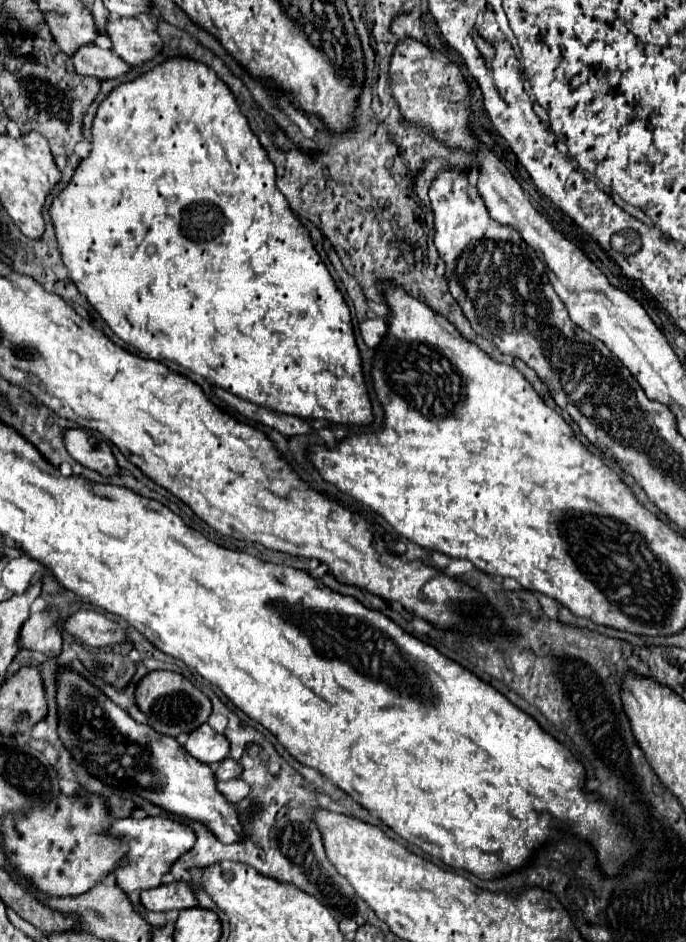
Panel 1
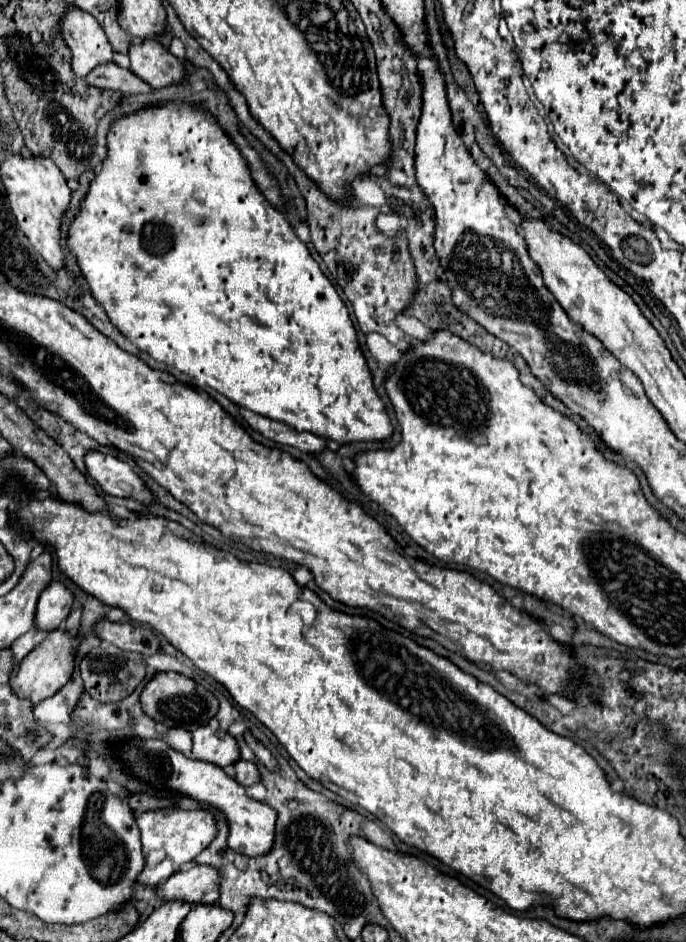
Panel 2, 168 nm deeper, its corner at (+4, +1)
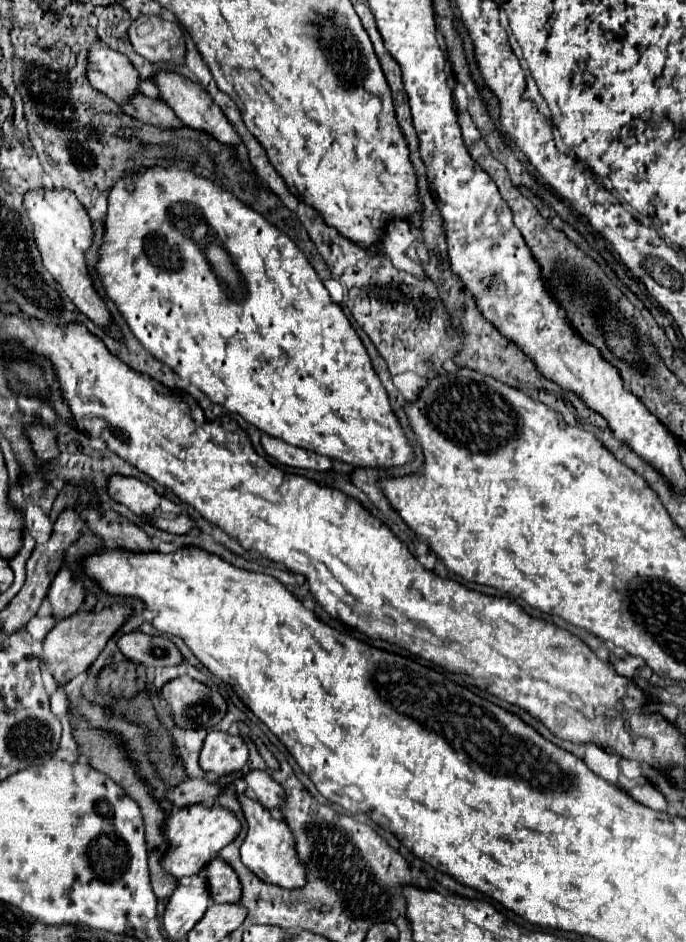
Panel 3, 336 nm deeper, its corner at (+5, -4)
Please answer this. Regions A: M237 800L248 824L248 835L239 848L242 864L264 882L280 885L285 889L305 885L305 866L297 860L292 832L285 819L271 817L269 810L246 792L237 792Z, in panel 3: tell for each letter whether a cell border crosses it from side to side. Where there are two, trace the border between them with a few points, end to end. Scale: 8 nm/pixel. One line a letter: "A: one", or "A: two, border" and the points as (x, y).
A: one

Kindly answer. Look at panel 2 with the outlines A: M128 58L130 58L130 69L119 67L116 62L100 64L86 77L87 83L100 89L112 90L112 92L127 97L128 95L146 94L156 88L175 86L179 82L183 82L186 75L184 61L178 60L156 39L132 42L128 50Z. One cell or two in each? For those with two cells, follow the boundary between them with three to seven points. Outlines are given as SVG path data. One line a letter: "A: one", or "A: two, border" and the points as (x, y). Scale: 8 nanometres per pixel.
A: two, border (129, 69), (141, 78), (152, 89)

